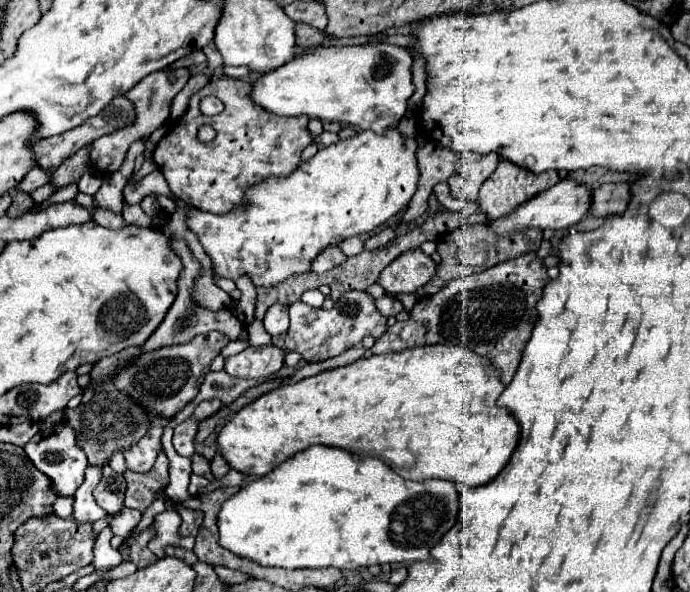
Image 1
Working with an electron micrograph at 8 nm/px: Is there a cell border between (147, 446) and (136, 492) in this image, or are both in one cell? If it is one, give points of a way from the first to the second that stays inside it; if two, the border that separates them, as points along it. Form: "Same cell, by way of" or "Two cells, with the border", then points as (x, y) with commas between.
Two cells, with the border (128, 469), (138, 474), (147, 473), (155, 465), (158, 455), (160, 455), (162, 451), (165, 451)

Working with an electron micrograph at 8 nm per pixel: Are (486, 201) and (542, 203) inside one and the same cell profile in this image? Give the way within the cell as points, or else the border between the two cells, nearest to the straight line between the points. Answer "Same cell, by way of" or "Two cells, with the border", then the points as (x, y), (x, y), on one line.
Two cells, with the border (491, 220), (504, 218), (519, 206), (537, 196), (537, 194), (548, 190), (557, 182), (560, 182)

